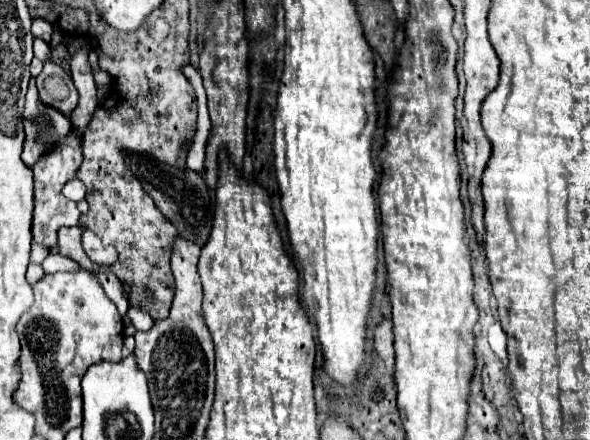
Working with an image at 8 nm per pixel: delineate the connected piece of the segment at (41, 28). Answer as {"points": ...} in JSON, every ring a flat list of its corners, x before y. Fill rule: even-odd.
{"points":[[35,18,32,20,31,32,34,37,40,37,49,43,53,33,53,25,42,18]]}

